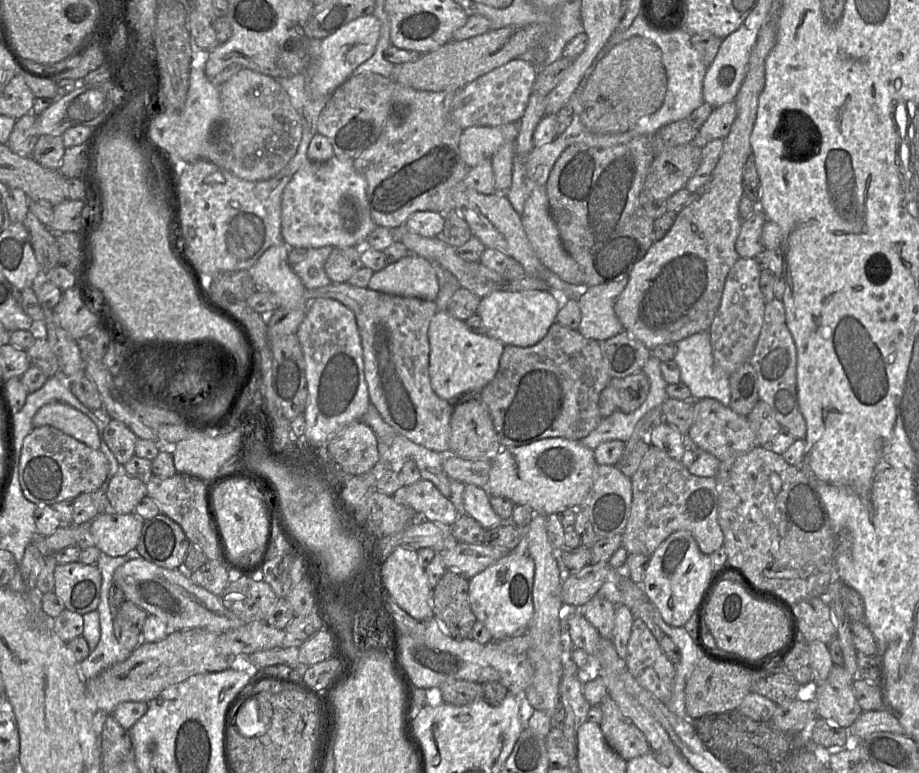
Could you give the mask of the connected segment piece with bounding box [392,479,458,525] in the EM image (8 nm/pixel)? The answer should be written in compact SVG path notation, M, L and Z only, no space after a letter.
M429 480L402 486L392 497L397 503L411 507L419 518L452 525L458 517L453 503Z

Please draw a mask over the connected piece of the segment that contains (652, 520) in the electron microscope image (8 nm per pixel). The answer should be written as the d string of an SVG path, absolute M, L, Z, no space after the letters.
M651 446L631 477L632 504L622 546L628 554L651 556L672 533L686 530L706 555L723 546L724 534L718 523L718 493L714 477L691 474L680 462Z

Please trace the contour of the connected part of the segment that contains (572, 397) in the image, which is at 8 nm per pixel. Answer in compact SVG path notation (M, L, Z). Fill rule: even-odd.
M554 322L545 337L529 347L505 345L494 378L479 392L487 406L502 447L528 445L545 438L581 440L602 421L598 401L612 378L607 372L600 343Z

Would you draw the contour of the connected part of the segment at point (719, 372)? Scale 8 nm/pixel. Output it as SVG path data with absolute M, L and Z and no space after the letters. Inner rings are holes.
M699 332L675 343L677 353L674 361L680 370L680 380L691 391L693 400L702 398L713 398L724 406L730 405L730 384L729 374L717 366L713 359L712 346L709 332Z

